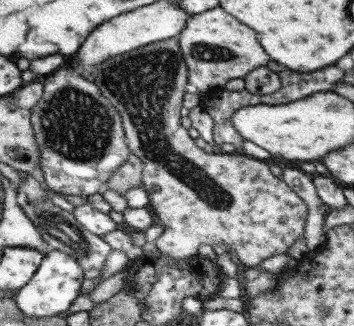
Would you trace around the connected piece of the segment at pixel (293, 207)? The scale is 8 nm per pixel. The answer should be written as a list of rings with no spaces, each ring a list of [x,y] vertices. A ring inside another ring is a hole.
[[[168,38],[116,55],[89,70],[91,82],[119,112],[127,148],[142,162],[140,186],[147,193],[147,207],[163,226],[162,233],[154,240],[157,251],[184,261],[196,257],[198,245],[222,245],[226,253],[235,253],[242,265],[254,268],[271,255],[285,253],[303,234],[307,205],[281,178],[272,176],[268,162],[241,152],[209,152],[194,144],[180,124],[178,112],[187,83],[185,65],[176,38]]]

